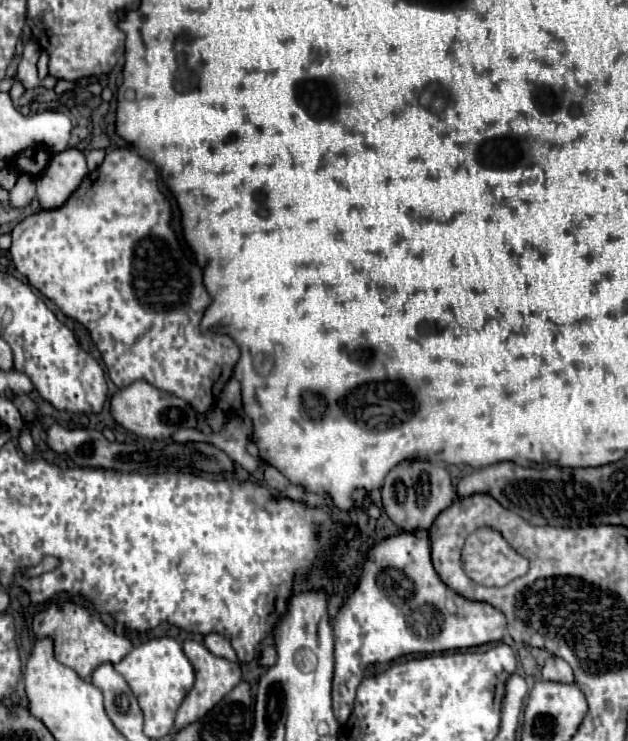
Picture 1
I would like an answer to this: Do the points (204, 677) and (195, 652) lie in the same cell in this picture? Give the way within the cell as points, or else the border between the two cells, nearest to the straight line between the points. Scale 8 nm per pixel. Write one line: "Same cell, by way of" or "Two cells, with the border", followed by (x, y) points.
Same cell, by way of (201, 662)

